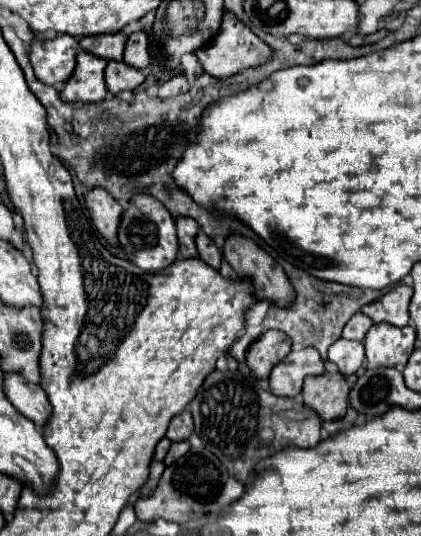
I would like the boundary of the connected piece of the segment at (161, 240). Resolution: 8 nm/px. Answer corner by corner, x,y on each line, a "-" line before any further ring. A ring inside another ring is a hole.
147,194
133,196
131,206
123,212
121,226
119,226
119,244
127,254
127,258
139,268
143,268
145,272
161,272
163,268
171,266
177,260
177,252
179,252
175,222
169,210
165,210
161,202
149,198

